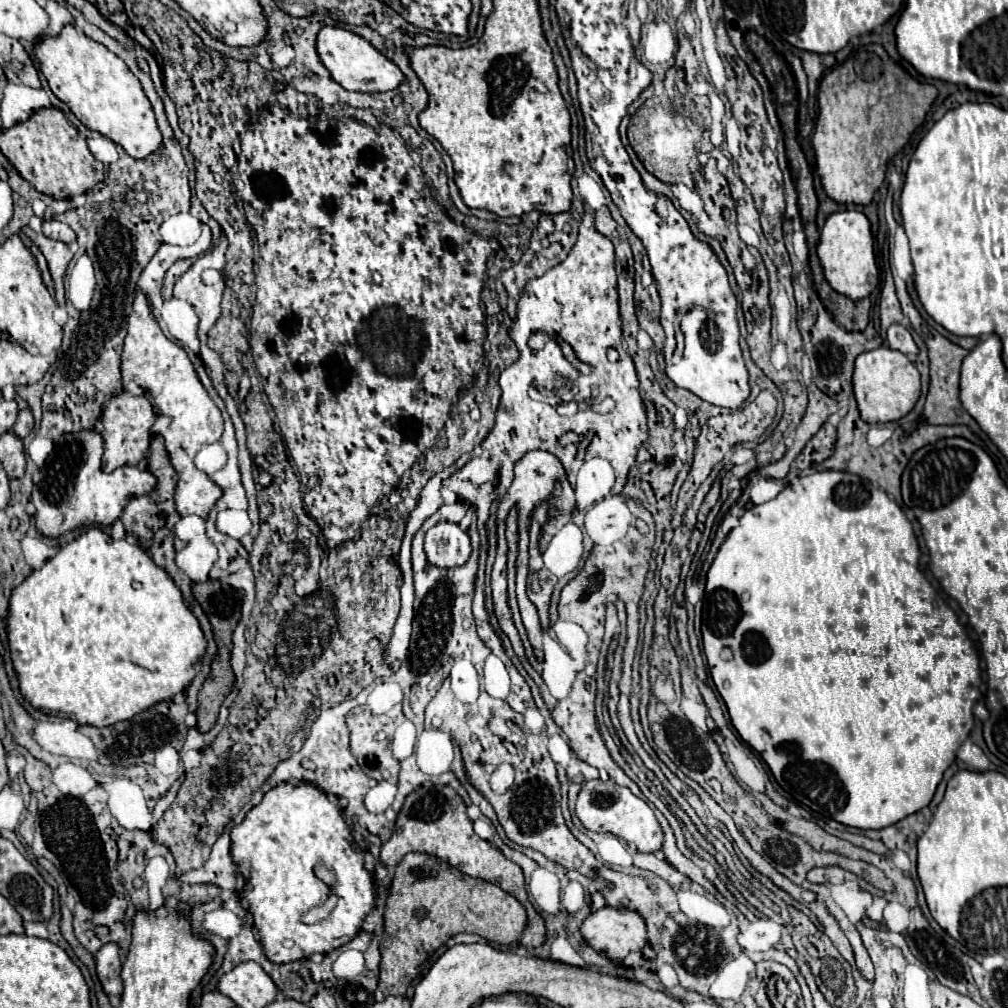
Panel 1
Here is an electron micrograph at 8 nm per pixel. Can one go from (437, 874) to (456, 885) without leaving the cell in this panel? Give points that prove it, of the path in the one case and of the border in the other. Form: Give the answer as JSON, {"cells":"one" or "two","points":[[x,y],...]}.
{"cells":"one","points":[[447,877]]}

